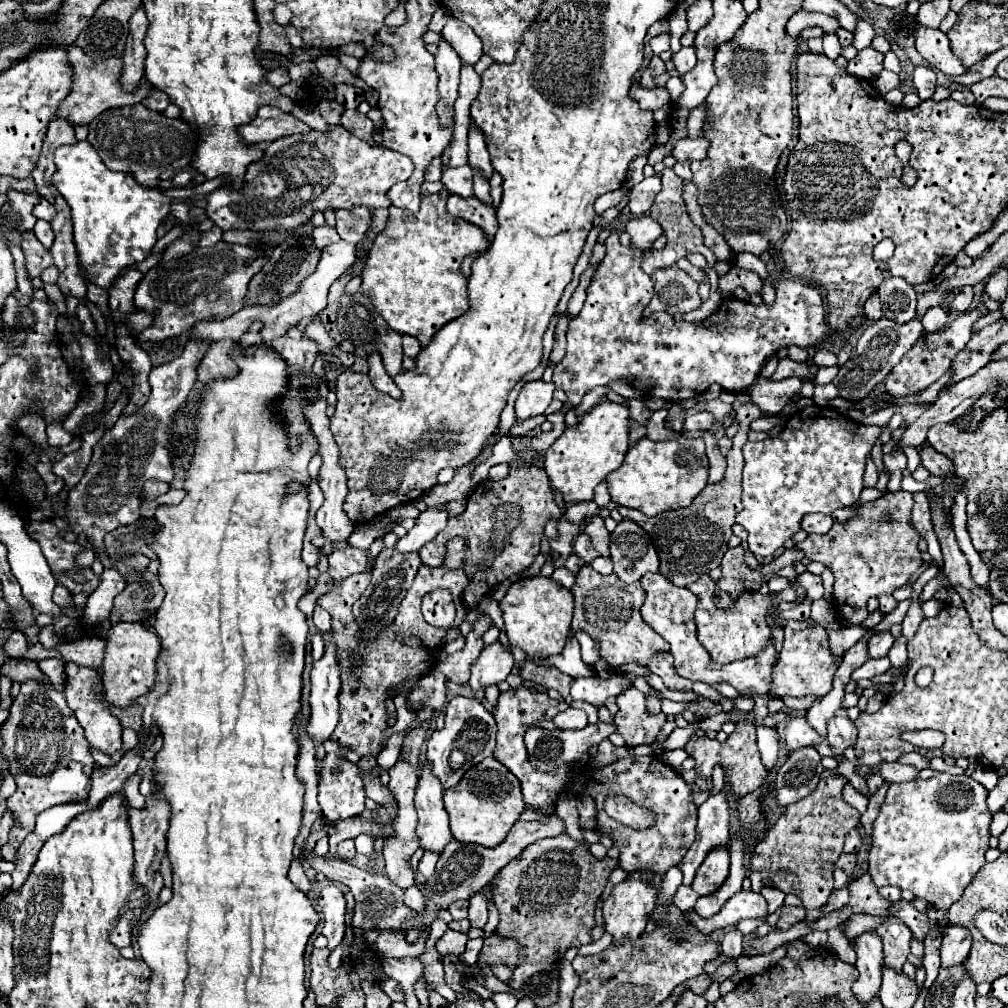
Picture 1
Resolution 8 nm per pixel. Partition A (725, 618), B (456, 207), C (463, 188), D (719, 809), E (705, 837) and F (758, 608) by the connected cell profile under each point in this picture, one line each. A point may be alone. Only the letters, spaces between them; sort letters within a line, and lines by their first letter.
A F
B
C
D E

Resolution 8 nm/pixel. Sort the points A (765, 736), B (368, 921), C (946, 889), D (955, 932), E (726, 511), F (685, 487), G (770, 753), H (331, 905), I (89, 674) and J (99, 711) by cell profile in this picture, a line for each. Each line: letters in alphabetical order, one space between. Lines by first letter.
A G
B
C
D
E
F
H
I J

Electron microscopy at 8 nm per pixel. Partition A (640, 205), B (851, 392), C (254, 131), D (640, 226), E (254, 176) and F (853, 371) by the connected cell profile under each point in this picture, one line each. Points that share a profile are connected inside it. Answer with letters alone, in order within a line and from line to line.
A
B F
C
D
E

